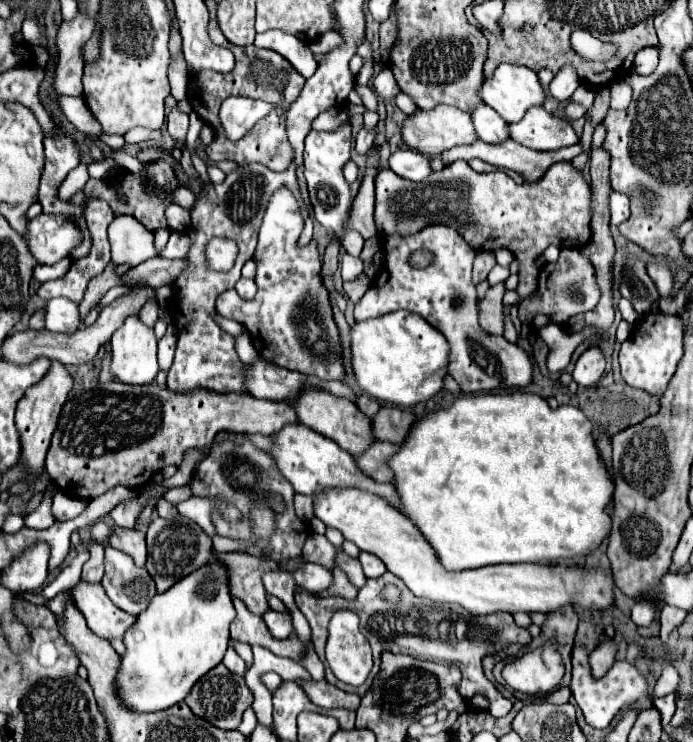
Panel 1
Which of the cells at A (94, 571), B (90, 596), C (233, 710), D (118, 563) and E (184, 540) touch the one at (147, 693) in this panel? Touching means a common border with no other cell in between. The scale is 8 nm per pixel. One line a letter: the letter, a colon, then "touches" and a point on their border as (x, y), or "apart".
A: apart
B: touches (129, 627)
C: touches (201, 678)
D: touches (147, 605)
E: touches (184, 577)

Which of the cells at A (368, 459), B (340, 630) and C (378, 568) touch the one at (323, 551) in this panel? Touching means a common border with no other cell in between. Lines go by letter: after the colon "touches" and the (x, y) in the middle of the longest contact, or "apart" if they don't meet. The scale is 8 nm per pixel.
A: apart
B: apart
C: apart

